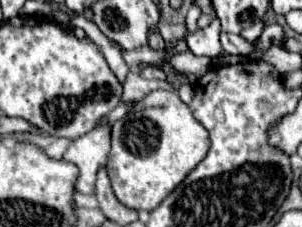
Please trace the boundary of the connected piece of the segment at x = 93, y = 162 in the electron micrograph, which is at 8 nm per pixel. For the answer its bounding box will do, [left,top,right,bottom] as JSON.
[63,122,109,194]

